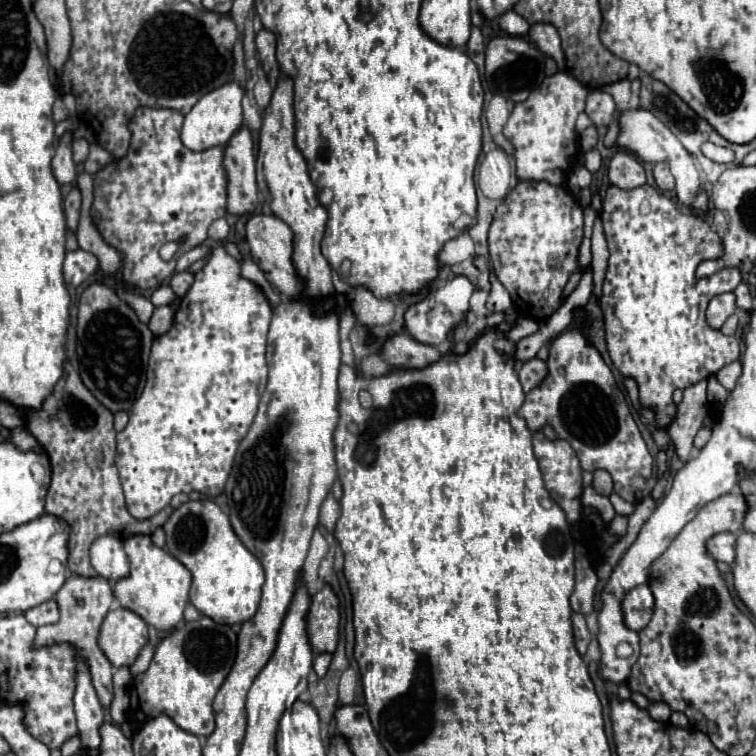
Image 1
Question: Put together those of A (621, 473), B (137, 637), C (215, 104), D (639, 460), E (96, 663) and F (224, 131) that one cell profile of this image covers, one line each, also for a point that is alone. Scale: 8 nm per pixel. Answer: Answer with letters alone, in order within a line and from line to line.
A D
B
C F
E

